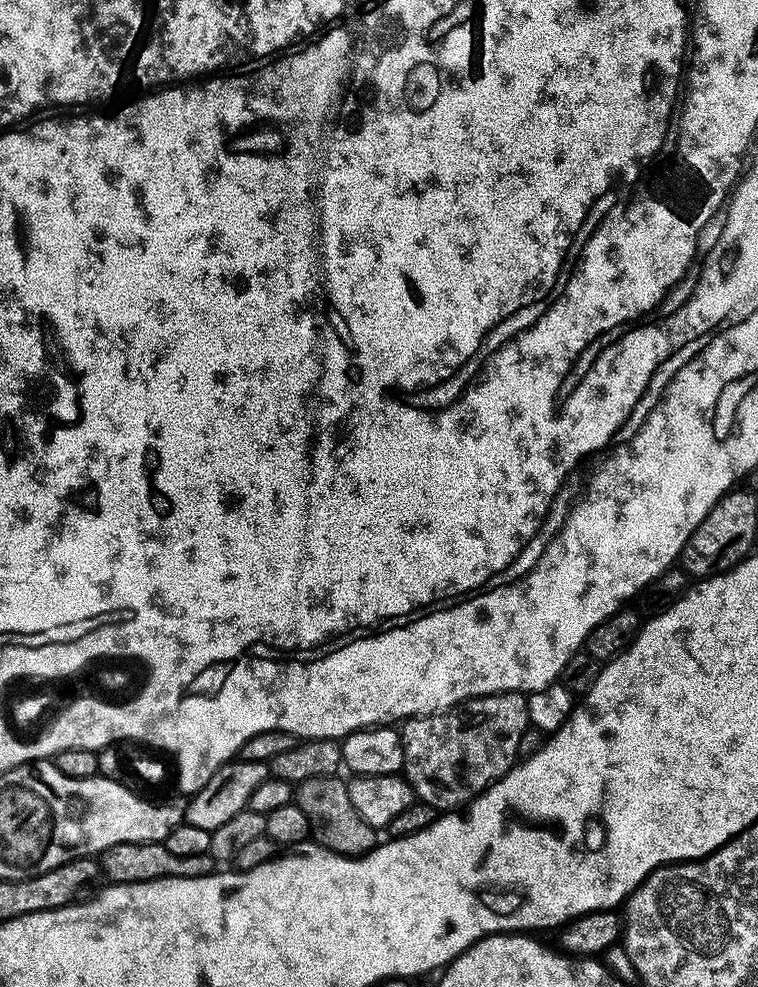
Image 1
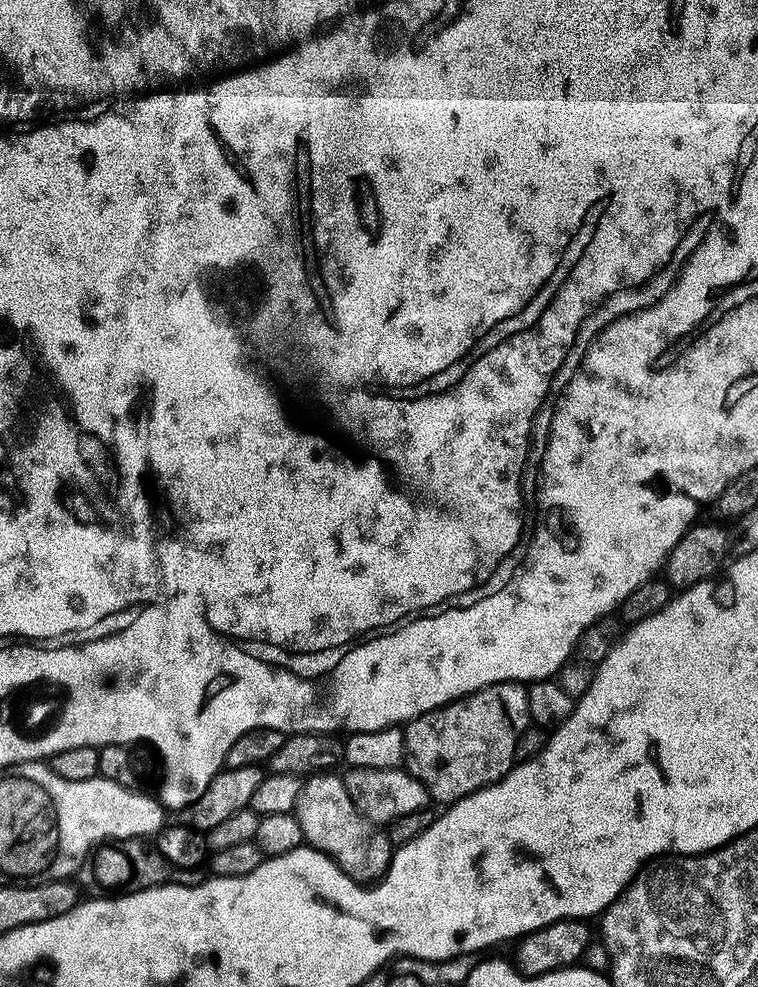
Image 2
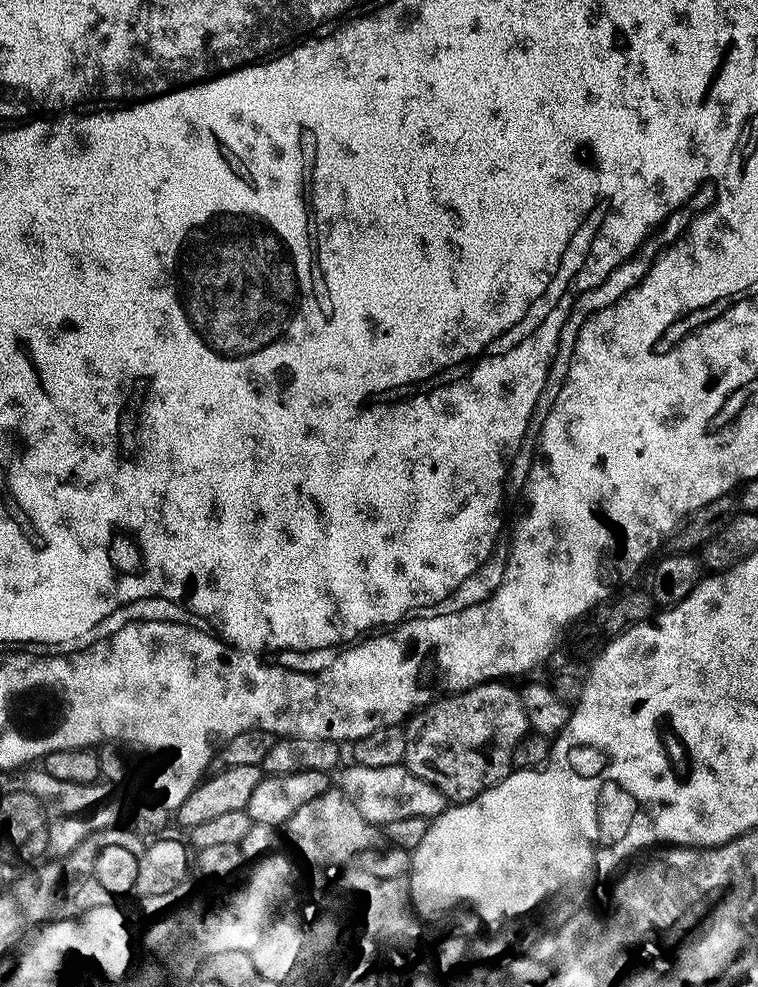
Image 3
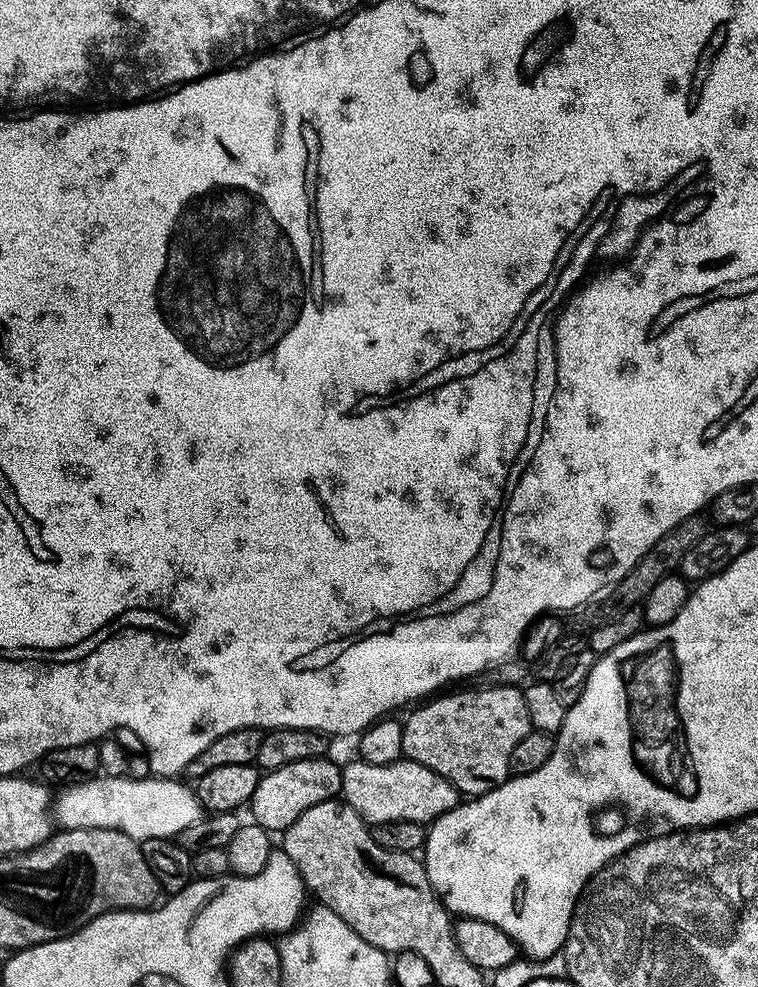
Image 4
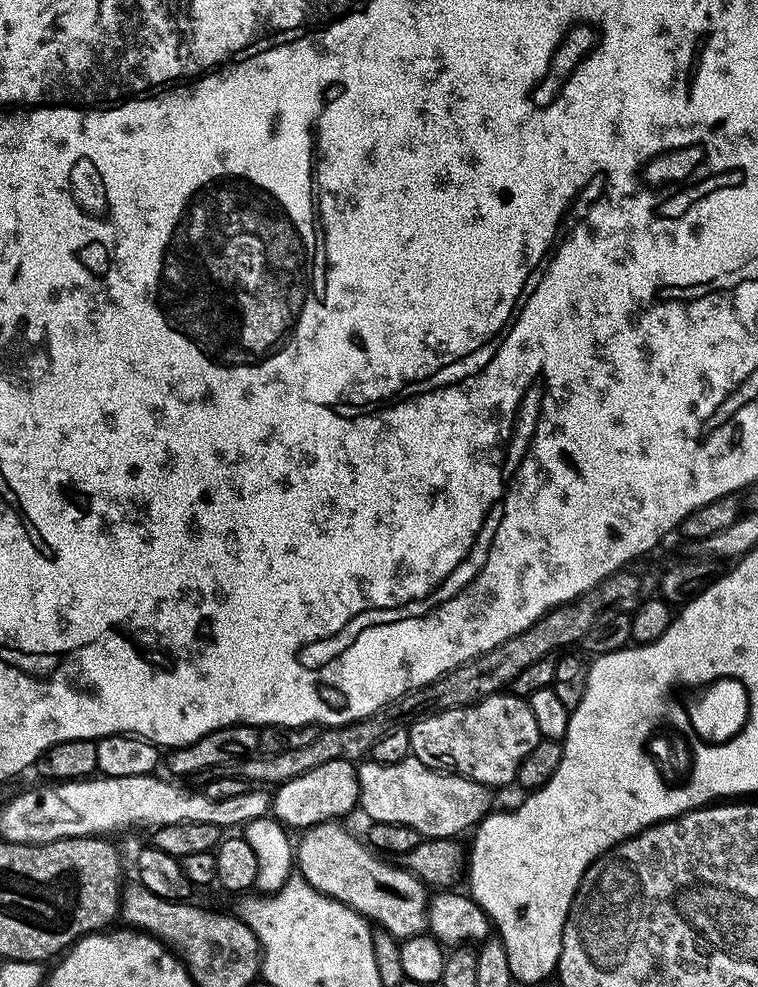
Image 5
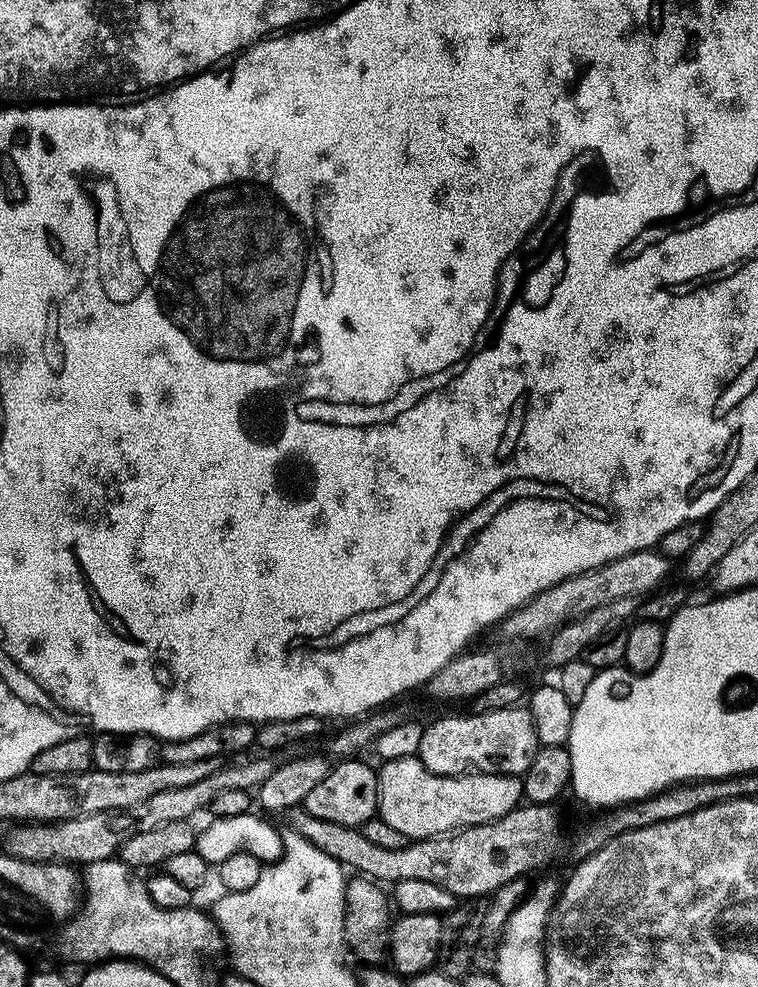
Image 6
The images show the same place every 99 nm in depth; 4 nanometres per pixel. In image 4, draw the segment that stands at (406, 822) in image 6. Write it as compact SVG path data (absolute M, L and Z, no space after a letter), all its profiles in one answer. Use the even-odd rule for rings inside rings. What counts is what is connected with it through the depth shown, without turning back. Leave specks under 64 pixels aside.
M361 760L346 764L341 795L345 803L370 826L408 821L429 825L457 809L462 797L448 780L424 766L403 760L390 766L370 766Z

